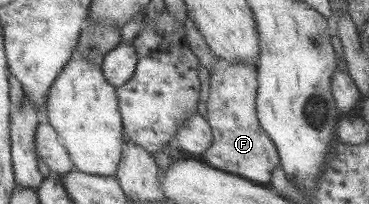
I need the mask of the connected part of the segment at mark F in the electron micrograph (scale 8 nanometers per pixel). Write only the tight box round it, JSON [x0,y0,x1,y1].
[203,58,280,186]

